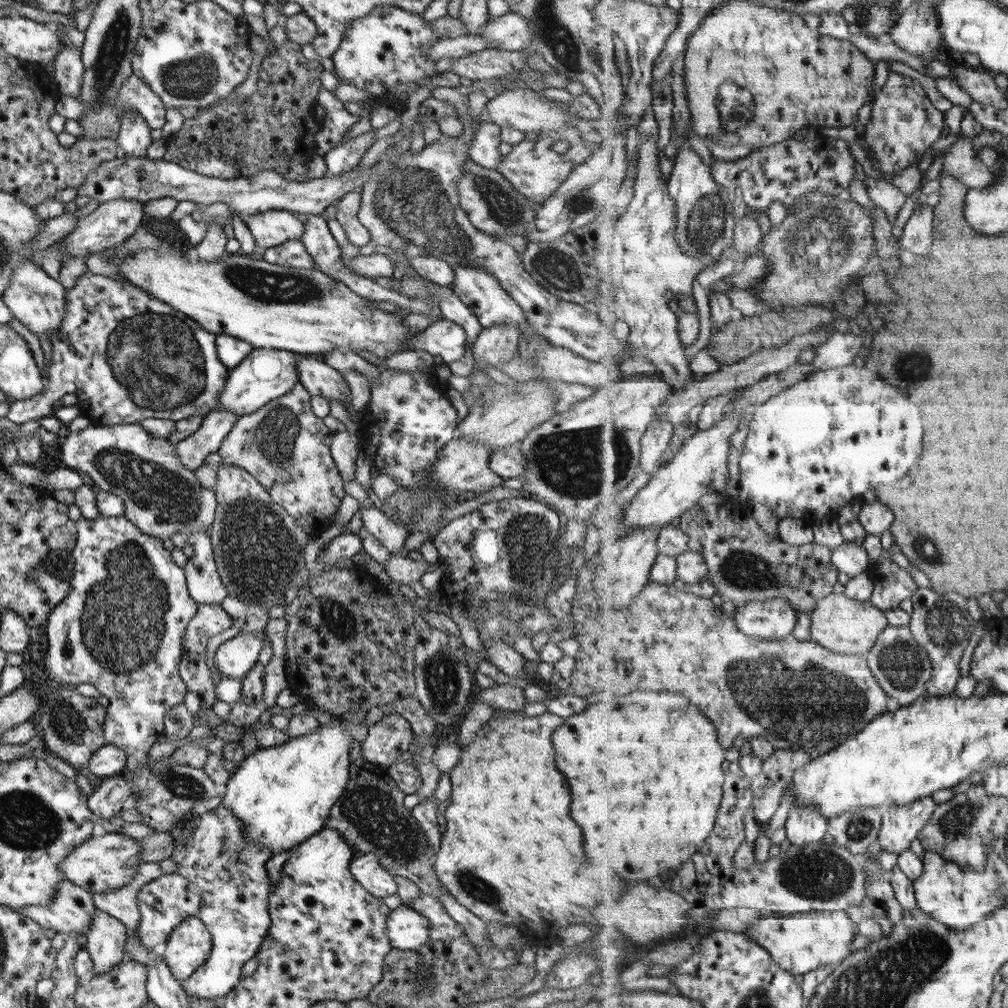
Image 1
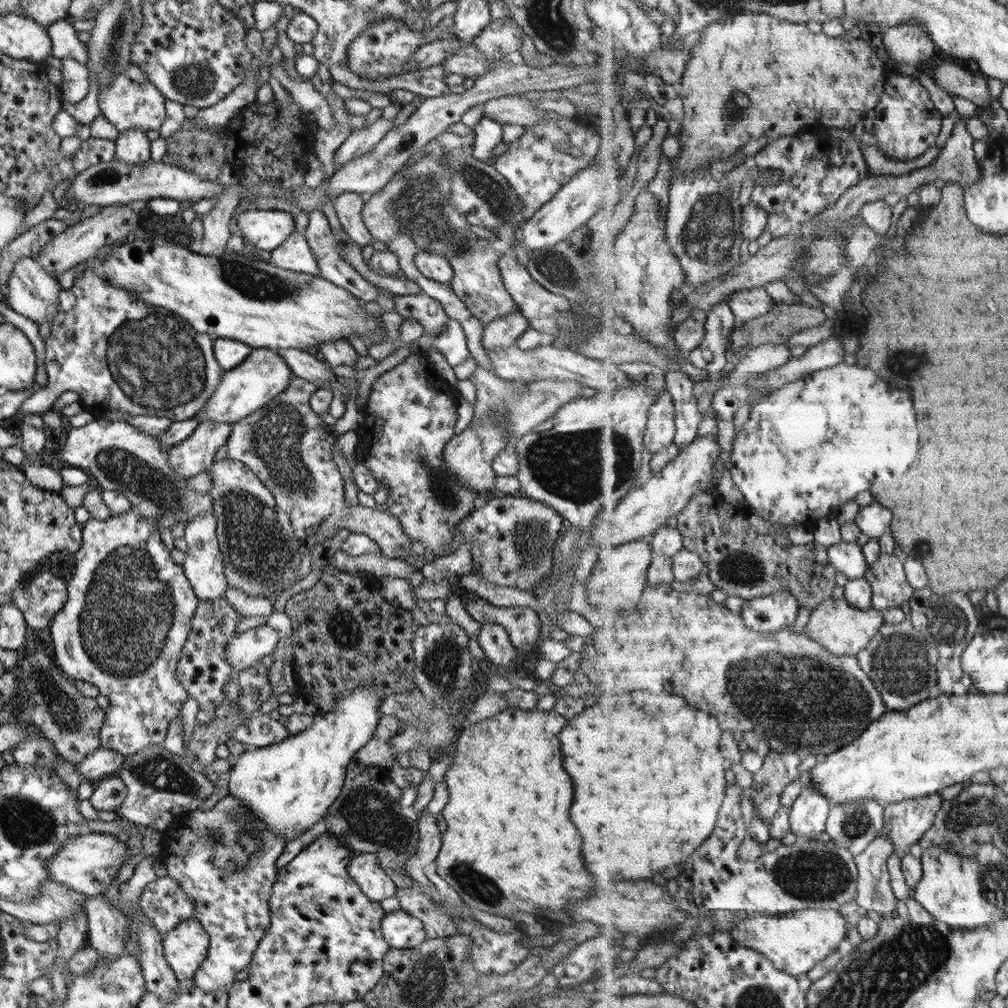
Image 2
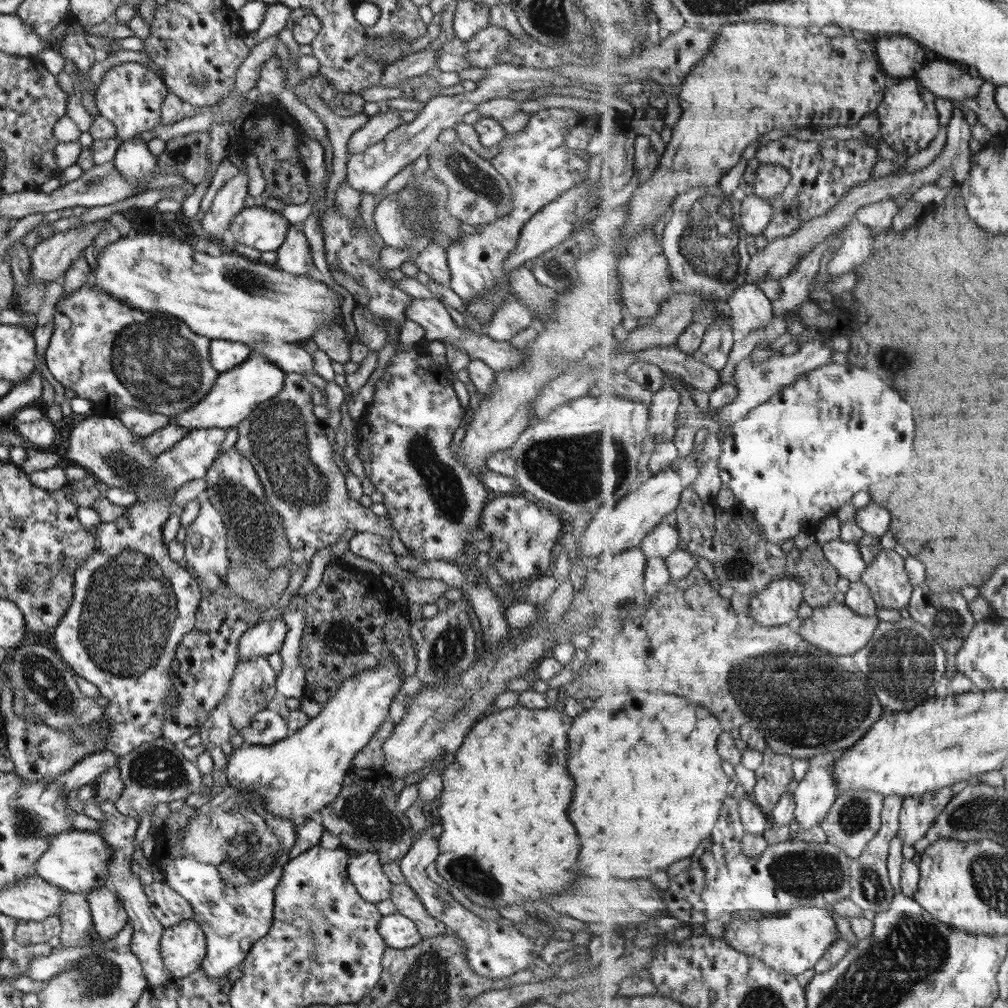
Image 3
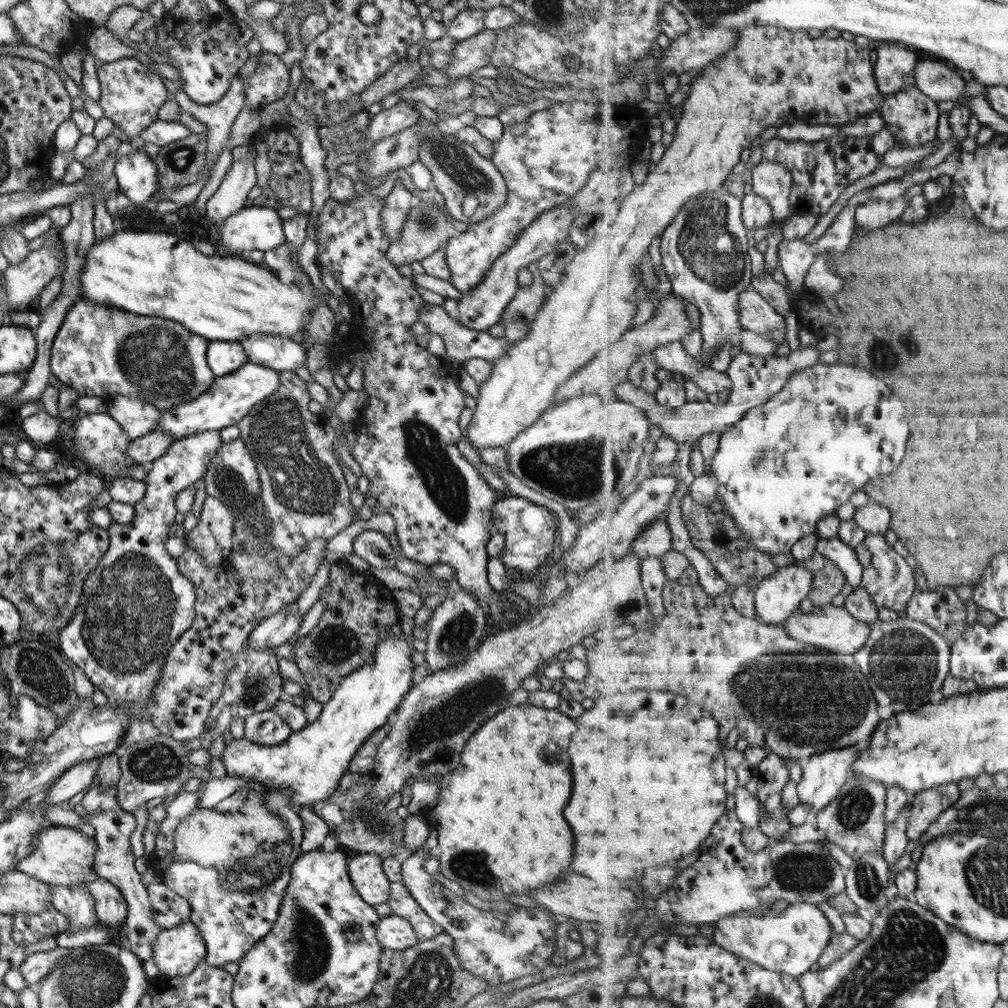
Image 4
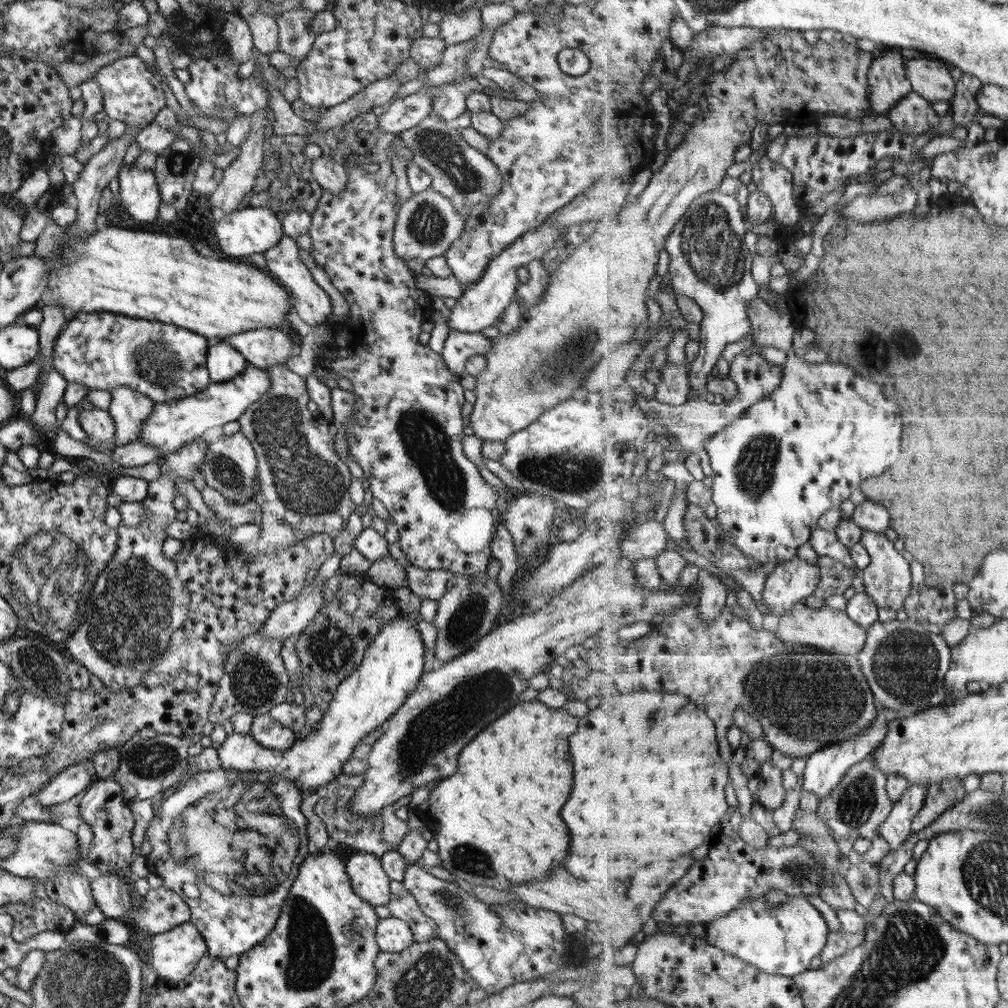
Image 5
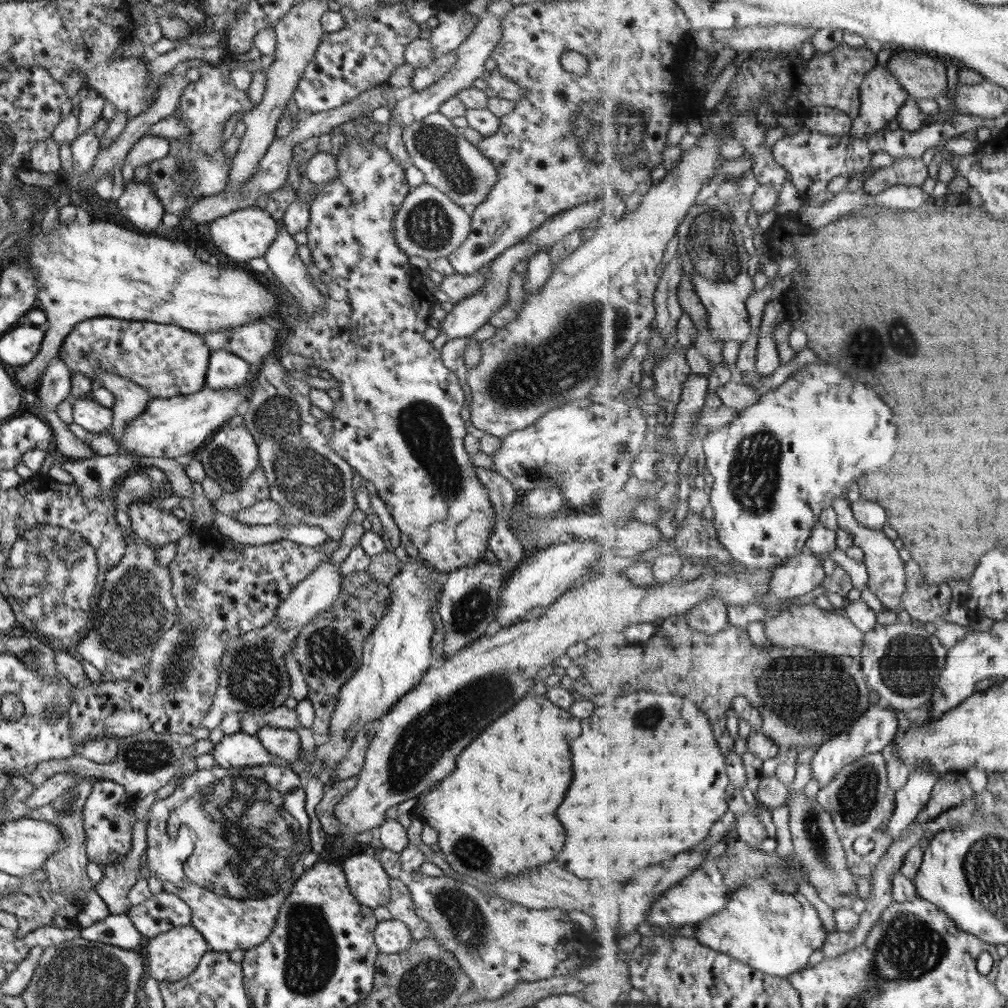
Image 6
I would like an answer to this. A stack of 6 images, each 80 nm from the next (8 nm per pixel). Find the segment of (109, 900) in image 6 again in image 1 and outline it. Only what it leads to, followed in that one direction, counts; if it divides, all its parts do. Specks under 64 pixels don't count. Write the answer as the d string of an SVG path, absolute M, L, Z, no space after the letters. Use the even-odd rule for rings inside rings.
M93 908L89 928L82 936L83 949L93 963L92 975L103 974L123 961L127 934L119 920Z

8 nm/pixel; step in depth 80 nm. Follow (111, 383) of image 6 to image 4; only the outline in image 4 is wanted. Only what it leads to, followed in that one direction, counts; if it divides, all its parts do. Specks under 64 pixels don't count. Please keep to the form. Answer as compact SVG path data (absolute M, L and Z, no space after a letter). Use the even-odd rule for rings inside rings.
M122 394L108 403L107 413L130 441L152 432L160 419L160 411L152 404Z

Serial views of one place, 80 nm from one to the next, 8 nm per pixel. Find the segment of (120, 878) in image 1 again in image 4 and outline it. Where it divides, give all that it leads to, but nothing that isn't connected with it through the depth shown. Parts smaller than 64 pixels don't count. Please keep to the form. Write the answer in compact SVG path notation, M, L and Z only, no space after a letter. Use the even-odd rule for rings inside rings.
M50 825L37 832L32 843L34 851L24 856L14 870L27 873L48 885L71 886L80 882L87 883L85 878L94 870L96 842L93 837L83 835L77 828Z

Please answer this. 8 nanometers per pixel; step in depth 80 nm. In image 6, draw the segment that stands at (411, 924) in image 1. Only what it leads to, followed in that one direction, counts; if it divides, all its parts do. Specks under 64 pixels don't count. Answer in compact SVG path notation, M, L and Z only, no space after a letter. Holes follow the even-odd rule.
M395 919L377 923L373 931L373 939L379 954L385 955L405 951L413 940L405 924Z

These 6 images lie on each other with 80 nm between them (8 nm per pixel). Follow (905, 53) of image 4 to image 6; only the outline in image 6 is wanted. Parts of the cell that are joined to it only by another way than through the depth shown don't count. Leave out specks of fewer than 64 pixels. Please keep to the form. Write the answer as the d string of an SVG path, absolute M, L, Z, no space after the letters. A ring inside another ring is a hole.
M888 61L873 67L862 83L860 115L854 120L852 134L855 138L868 137L885 128L889 120L895 119L899 109L911 96L899 79L892 75Z

